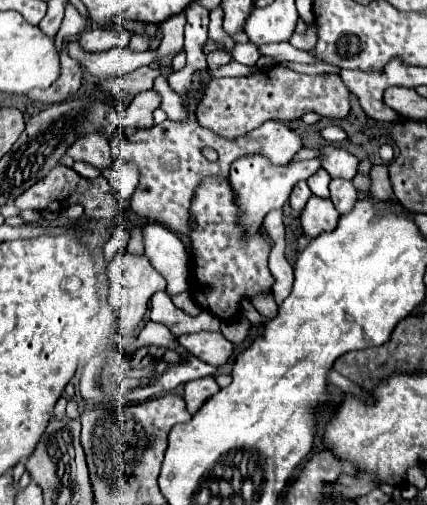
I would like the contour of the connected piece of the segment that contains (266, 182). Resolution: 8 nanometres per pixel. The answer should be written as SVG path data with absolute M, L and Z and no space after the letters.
M259 154L235 160L231 164L229 182L237 194L237 204L243 212L241 224L247 228L247 234L253 234L253 230L259 230L265 214L269 210L281 208L289 200L289 194L295 188L295 184L313 176L319 170L319 166L321 166L321 160L299 160L299 162L289 162L285 166L277 166Z

